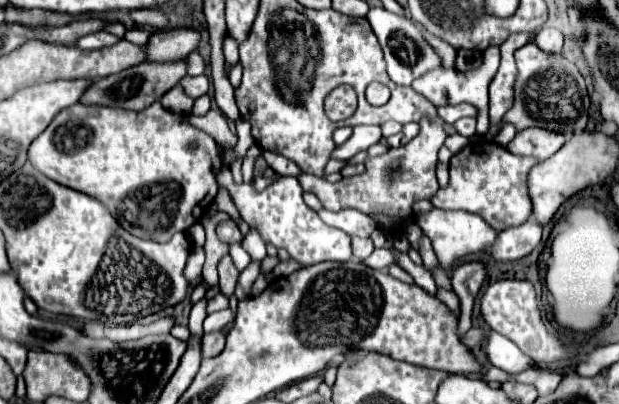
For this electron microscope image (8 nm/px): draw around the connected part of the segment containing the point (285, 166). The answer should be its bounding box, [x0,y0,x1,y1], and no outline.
[264,151,300,175]

